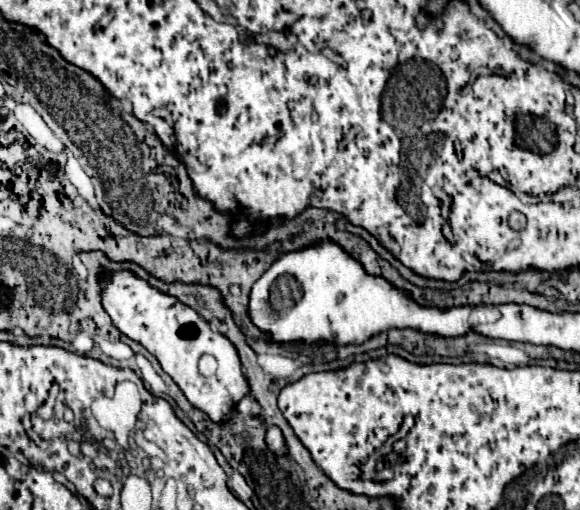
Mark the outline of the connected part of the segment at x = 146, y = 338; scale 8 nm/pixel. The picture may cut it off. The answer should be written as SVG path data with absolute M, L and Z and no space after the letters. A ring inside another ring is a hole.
M130 270L100 272L98 278L104 284L100 292L102 306L112 318L114 326L158 358L162 370L172 376L194 408L208 414L212 422L226 424L236 404L250 396L250 382L242 372L240 356L234 344L226 336L212 332L210 324L196 310L182 304L178 298L152 288L146 280L138 278ZM204 354L218 360L218 370L208 378L198 372L198 360Z

